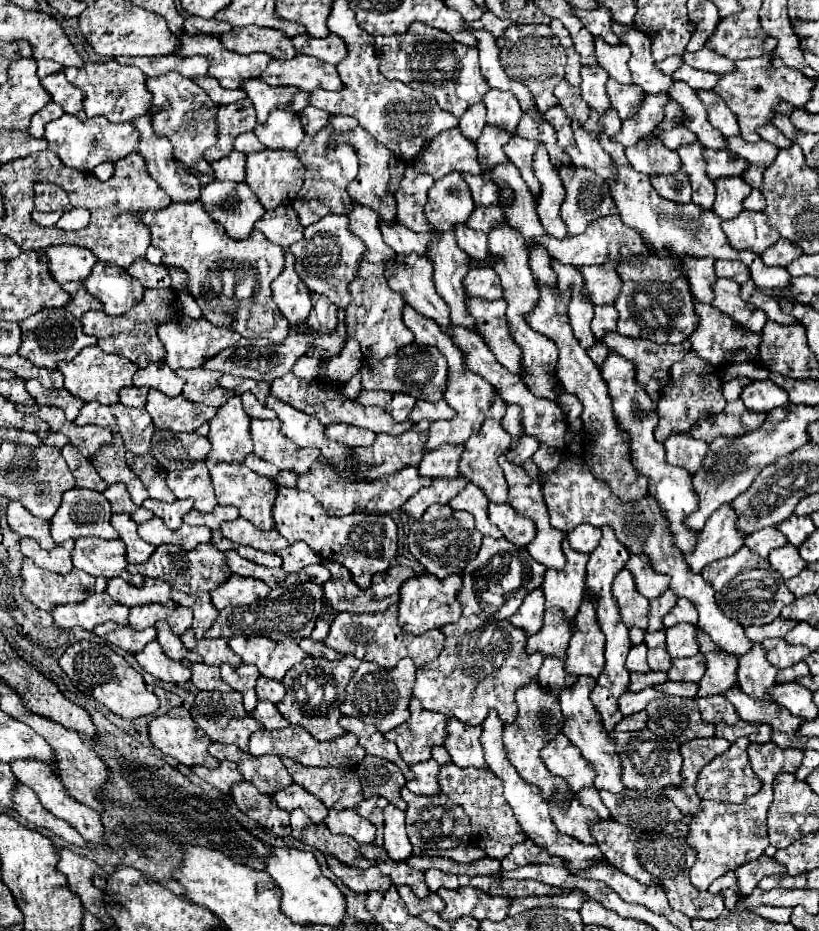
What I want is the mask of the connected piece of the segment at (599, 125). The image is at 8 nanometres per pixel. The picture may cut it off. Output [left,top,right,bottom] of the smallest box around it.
[583,109,621,139]

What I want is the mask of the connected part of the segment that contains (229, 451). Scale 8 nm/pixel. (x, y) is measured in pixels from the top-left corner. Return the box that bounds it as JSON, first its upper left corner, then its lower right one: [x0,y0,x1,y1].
[209,395,253,463]

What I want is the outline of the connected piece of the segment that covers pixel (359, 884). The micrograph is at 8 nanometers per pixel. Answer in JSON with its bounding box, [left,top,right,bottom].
[327,859,391,893]

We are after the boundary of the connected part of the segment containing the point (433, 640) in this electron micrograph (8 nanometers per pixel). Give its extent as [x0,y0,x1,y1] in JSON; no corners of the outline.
[325,605,445,667]

